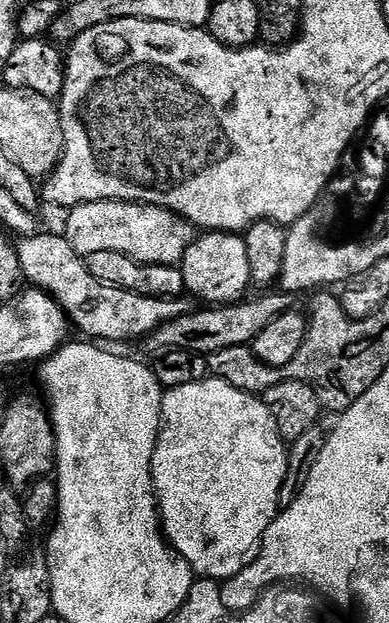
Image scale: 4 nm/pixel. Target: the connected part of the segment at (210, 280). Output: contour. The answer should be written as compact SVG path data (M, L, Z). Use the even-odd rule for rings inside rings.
M208 232L196 235L195 240L185 250L181 261L183 277L185 278L185 289L196 301L204 300L207 306L222 306L224 304L236 303L248 295L247 288L252 287L251 275L249 274L249 254L245 250L245 242L242 235L234 232Z

